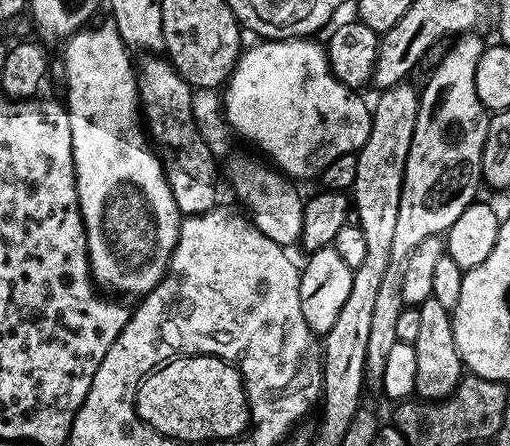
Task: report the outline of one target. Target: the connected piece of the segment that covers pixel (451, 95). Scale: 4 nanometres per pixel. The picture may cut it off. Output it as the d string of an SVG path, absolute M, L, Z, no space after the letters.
M477 31L460 34L434 67L429 82L419 89L419 115L415 119L415 135L405 164L391 259L383 274L383 283L379 283L375 312L371 314L371 335L367 339L365 379L373 387L380 386L387 355L398 341L395 319L399 319L402 309L406 308L401 294L406 259L423 239L448 233L451 223L463 215L468 205L478 200L477 188L483 185L481 160L490 114L477 94L477 64L487 48L487 41L481 35Z

